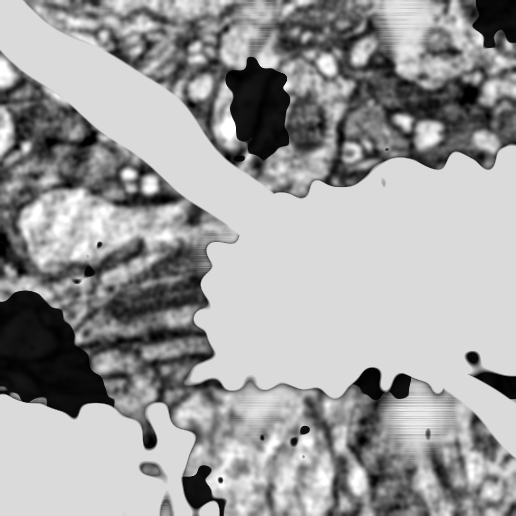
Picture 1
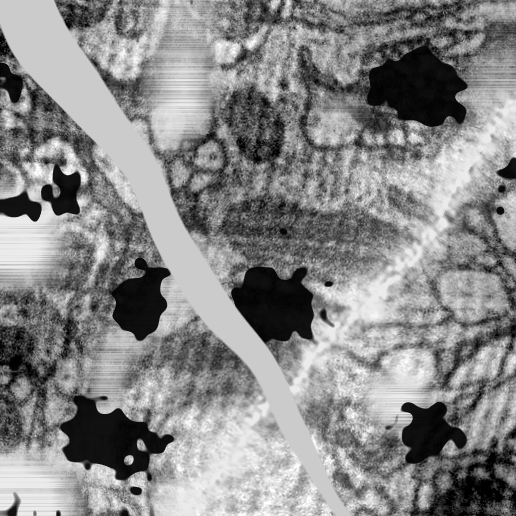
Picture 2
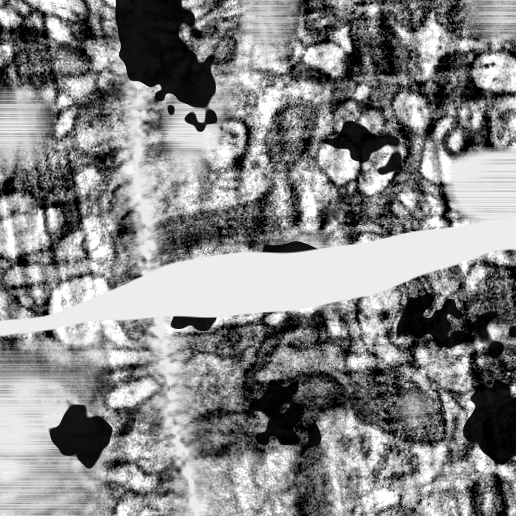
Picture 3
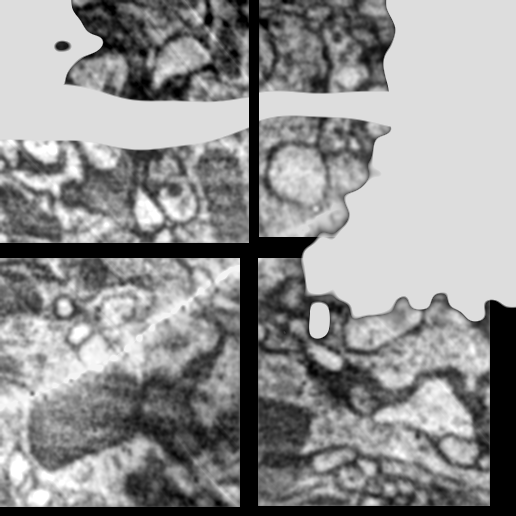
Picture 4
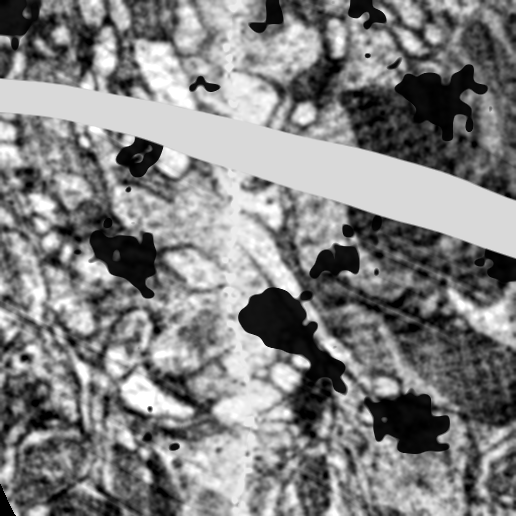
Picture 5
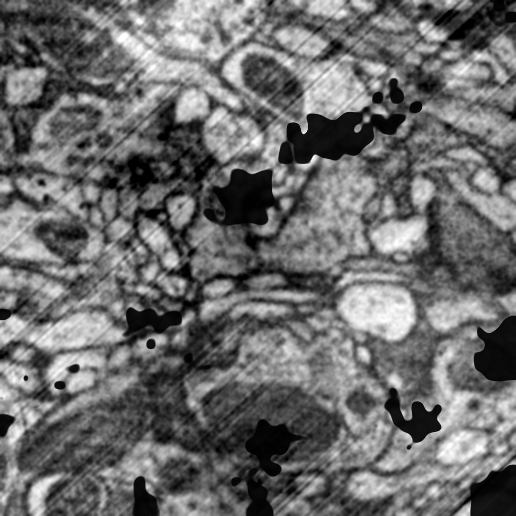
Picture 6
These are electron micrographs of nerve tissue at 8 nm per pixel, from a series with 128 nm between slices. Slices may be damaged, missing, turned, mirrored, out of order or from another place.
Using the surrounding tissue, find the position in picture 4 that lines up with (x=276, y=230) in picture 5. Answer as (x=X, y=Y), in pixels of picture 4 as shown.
(x=268, y=323)

